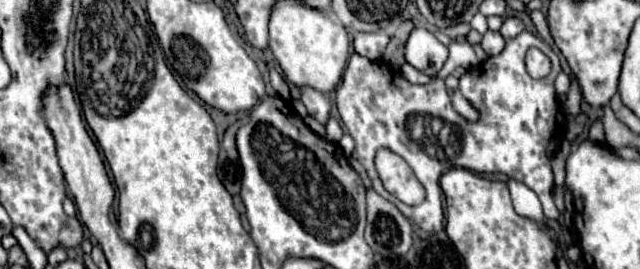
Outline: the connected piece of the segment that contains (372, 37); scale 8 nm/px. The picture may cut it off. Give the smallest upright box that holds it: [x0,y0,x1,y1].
[354,32,388,60]

